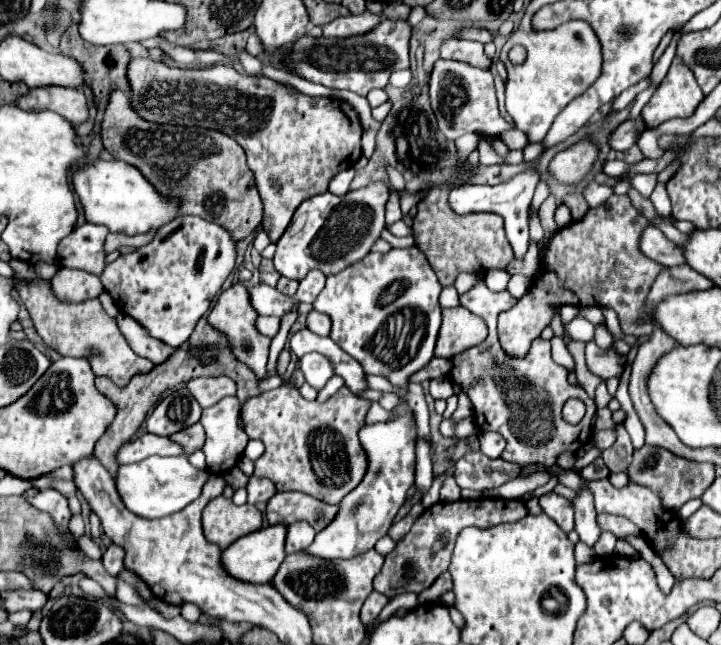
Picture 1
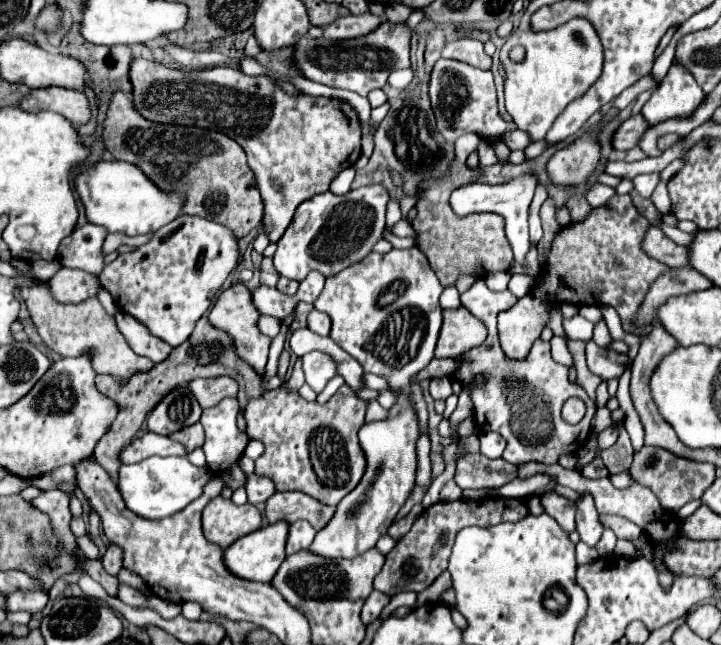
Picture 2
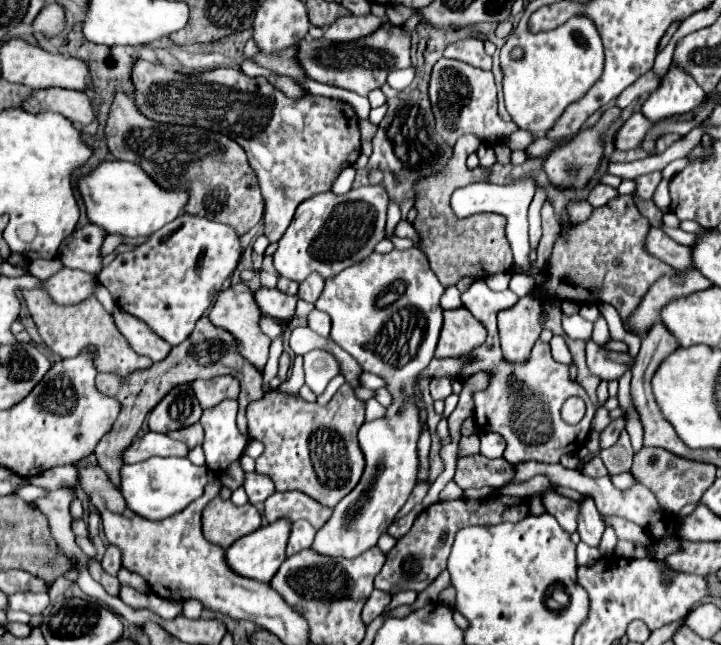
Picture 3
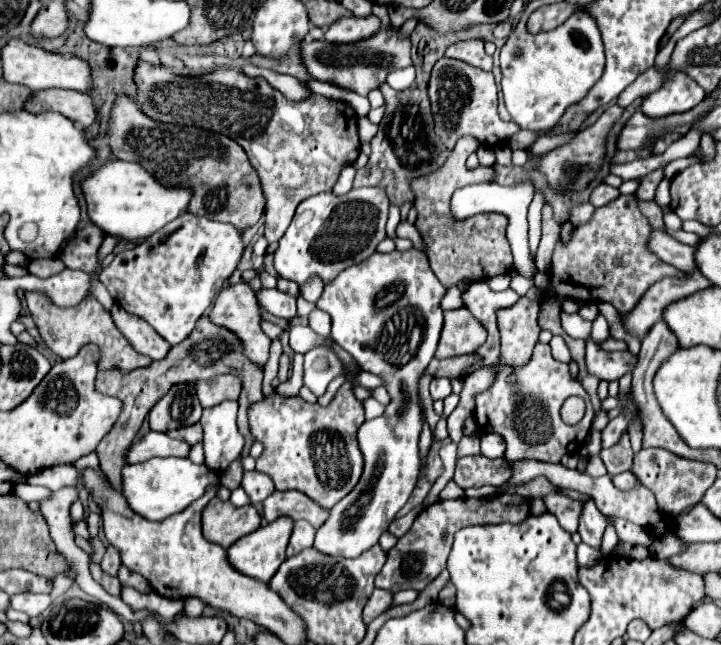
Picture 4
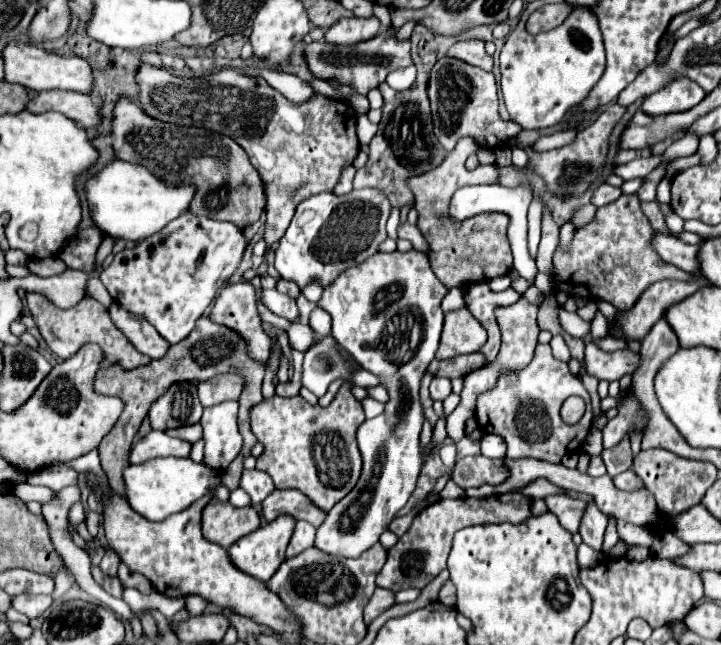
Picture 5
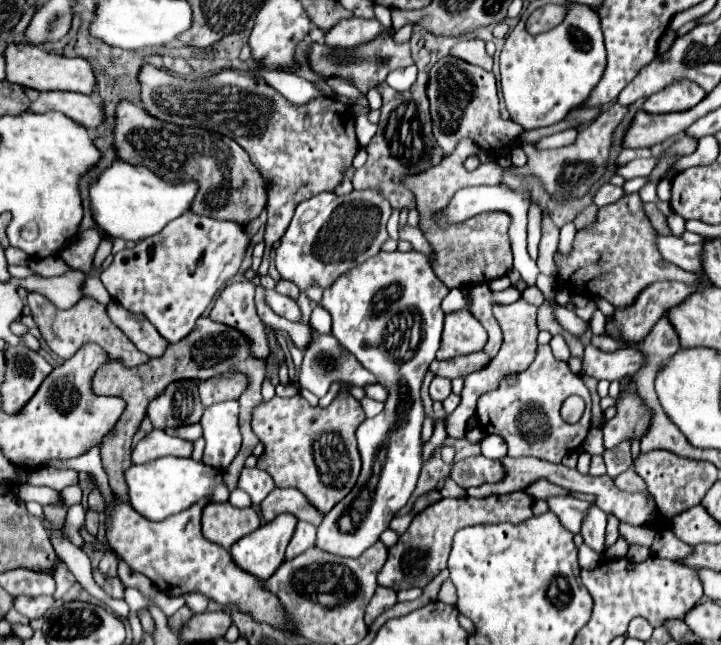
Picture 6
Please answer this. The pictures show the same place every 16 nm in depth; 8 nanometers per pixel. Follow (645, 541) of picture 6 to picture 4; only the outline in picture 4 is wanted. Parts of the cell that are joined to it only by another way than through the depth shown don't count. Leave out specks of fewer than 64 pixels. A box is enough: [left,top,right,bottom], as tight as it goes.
[607,516,654,548]

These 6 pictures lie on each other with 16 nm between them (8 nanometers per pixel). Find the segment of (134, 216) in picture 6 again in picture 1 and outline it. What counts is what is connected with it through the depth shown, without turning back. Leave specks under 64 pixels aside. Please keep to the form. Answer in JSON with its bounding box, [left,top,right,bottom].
[74,160,182,236]

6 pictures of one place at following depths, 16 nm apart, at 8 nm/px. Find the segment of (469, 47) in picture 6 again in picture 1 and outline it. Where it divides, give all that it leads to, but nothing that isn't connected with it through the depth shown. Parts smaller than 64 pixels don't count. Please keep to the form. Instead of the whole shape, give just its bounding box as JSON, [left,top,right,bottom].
[442,40,492,70]

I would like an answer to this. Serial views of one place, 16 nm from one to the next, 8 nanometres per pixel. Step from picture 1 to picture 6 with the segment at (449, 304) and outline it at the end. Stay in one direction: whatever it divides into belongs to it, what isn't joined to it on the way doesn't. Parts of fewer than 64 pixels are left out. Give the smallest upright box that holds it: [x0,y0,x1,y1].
[442,288,468,314]

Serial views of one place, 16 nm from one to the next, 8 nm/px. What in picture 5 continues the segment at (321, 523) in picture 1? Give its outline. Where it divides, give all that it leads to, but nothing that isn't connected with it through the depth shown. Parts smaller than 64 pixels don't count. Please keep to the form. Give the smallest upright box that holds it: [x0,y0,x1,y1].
[262,488,326,528]

